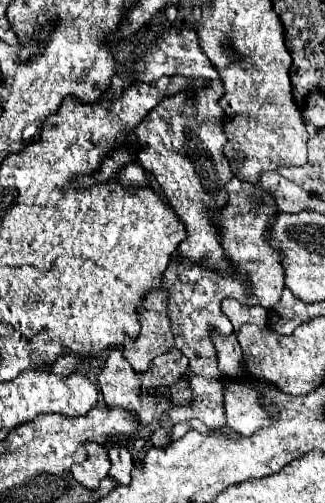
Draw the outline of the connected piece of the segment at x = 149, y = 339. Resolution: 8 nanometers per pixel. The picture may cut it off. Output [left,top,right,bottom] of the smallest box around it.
[123,288,175,372]

